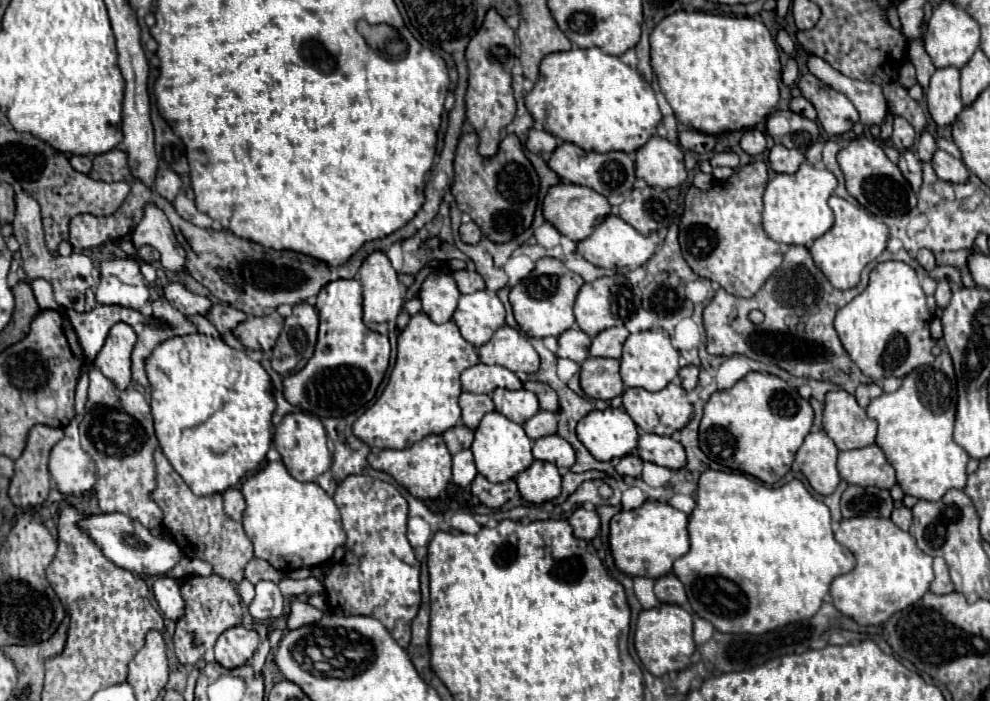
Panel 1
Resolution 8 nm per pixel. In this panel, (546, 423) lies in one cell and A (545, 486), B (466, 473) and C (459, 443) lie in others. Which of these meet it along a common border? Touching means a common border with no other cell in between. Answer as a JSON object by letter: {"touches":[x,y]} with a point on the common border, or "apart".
{"A":"apart","B":"apart","C":"apart"}

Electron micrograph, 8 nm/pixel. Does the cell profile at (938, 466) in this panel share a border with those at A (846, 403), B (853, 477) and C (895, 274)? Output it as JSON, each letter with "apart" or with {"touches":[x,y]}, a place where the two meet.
{"A":{"touches":[875,422]},"B":{"touches":[887,461]},"C":{"touches":[917,367]}}

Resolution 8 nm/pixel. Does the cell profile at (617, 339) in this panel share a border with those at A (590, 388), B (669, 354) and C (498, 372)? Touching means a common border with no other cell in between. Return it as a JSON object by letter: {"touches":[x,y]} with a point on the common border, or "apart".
{"A":{"touches":[603,356]},"B":{"touches":[623,345]},"C":"apart"}

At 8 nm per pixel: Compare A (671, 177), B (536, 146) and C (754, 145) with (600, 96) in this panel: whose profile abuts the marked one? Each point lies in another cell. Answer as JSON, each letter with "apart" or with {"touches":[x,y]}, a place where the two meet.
{"A":{"touches":[645,143]},"B":{"touches":[548,132]},"C":"apart"}

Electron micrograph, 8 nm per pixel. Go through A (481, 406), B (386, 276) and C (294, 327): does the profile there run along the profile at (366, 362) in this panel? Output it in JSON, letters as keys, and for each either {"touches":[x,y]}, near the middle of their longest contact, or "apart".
{"A":"apart","B":{"touches":[362,302]},"C":{"touches":[313,349]}}

